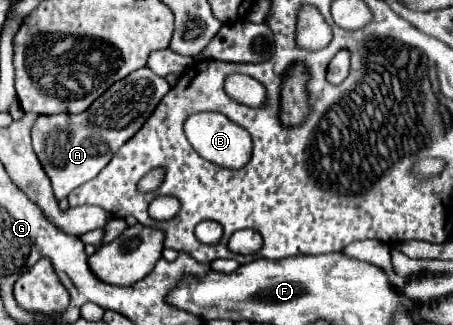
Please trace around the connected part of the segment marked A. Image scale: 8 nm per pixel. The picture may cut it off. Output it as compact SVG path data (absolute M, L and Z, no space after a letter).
M141 68L115 82L111 90L107 90L89 106L89 110L81 114L39 116L31 130L33 150L53 184L55 198L61 200L77 186L95 178L107 166L111 156L145 124L169 88L171 86L165 78L159 78L151 70Z

